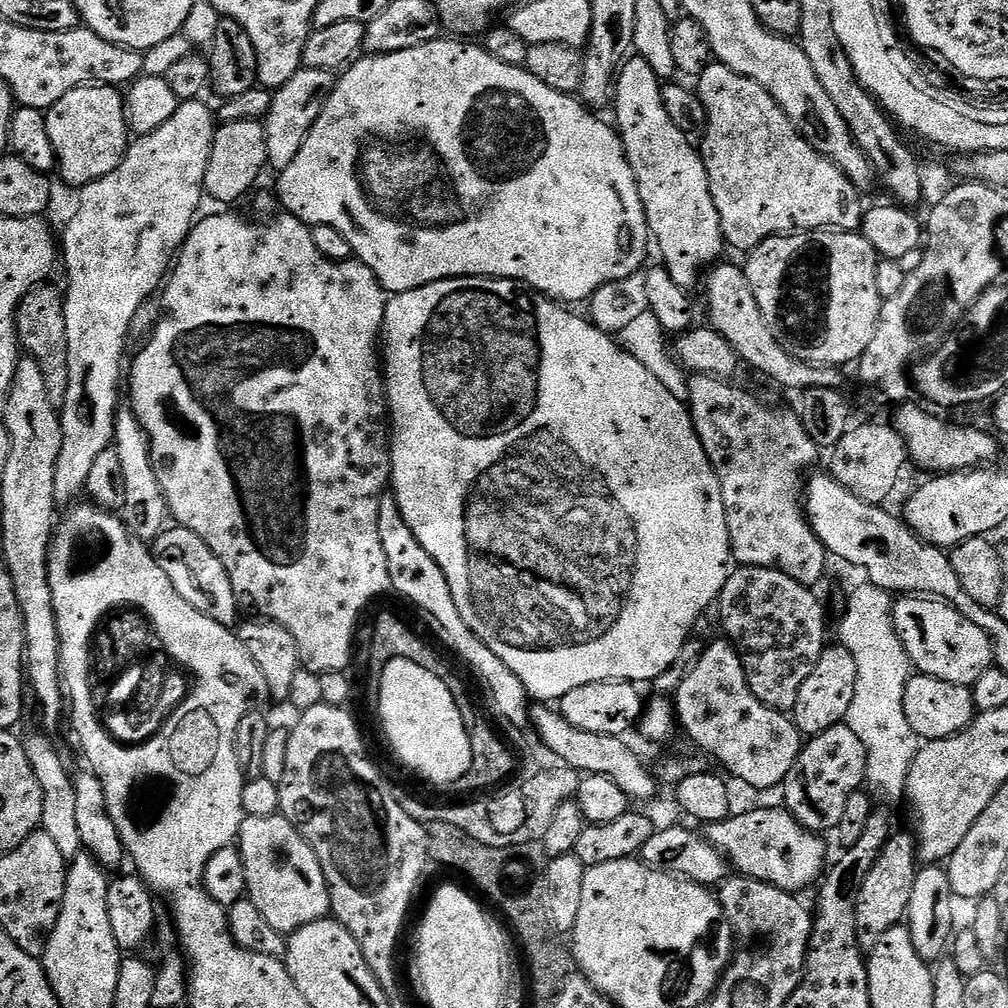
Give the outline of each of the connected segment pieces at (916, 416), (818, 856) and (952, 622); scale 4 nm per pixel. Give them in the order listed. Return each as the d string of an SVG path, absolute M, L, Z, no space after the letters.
M905 402L895 409L894 427L908 447L908 458L913 465L925 468L928 474L962 472L981 467L985 462L992 462L999 454L996 440L980 428L967 428L964 424L951 424L940 416L931 416L927 407L919 408L913 402Z
M783 806L752 808L749 812L738 812L729 815L726 820L719 820L717 824L703 825L702 835L719 852L728 857L729 865L735 871L737 868L740 871L737 873L741 877L773 884L776 888L781 888L783 892L800 894L803 888L810 887L812 883L815 885L825 875L826 865L829 863L828 848L824 845L825 837L821 833L811 832L806 826L799 824L787 808Z
M915 594L905 595L895 601L892 621L908 659L912 661L913 669L917 673L942 678L942 682L954 682L958 686L971 688L978 682L978 678L982 678L982 674L986 674L988 668L993 667L990 638L982 629L974 626L974 622L970 622L962 614L958 614L958 610L951 608L945 600L921 598Z

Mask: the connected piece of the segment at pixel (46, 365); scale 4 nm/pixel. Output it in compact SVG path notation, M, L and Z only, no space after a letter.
M45 282L39 288L31 288L22 298L16 312L16 335L20 338L20 347L31 359L42 366L46 378L46 390L53 404L63 405L68 393L68 338L66 332L66 314L64 313L65 293L51 288Z

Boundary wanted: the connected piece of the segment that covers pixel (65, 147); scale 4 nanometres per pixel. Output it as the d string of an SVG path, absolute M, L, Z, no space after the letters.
M85 84L82 88L70 90L54 102L54 106L46 112L46 134L50 134L50 142L56 151L58 176L68 184L83 186L102 178L124 161L124 154L130 143L128 114L124 110L125 97L121 89L107 84Z

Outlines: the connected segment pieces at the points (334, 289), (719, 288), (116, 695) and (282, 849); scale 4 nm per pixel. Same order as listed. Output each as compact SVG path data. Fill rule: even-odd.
M220 210L217 216L208 216L197 219L193 224L191 232L188 233L184 243L178 249L178 255L174 260L174 267L167 277L162 288L162 315L159 323L147 337L148 345L136 356L136 361L132 364L132 377L127 377L126 388L132 391L132 401L130 407L132 413L138 418L138 422L143 426L144 432L148 435L149 443L152 445L153 459L156 472L160 476L160 484L163 486L165 496L169 500L169 509L172 511L175 523L181 528L192 530L198 534L214 554L218 556L220 562L229 570L229 574L236 587L237 593L241 597L249 596L252 604L257 608L261 617L273 620L276 624L286 626L290 634L294 634L294 639L298 641L300 647L300 663L308 671L314 673L321 672L342 672L349 666L352 660L352 635L356 632L356 619L360 616L360 611L371 602L375 596L380 596L385 591L391 589L392 579L390 570L386 566L386 550L382 550L382 537L378 534L378 520L380 518L380 503L386 499L386 493L390 488L392 479L392 442L390 439L390 413L388 410L388 397L386 395L386 385L384 373L382 371L382 356L378 351L378 345L382 340L382 329L384 327L384 305L386 303L386 290L380 284L380 279L370 270L370 266L360 263L359 260L351 258L349 260L331 260L318 250L312 237L312 229L296 216L287 214L277 215L269 224L259 224L256 220L247 220L244 216L235 216L232 210Z
M720 262L715 265L707 273L706 284L708 280L708 320L707 323L722 338L726 338L726 342L736 351L737 357L741 361L744 360L756 372L761 372L764 376L769 376L776 384L781 384L784 388L793 388L796 394L803 393L805 388L838 388L843 389L844 376L839 367L829 366L827 364L807 364L806 361L800 360L783 348L776 340L774 330L766 322L766 318L762 314L762 310L758 306L758 298L754 298L754 290L750 290L750 278L746 278L743 267L738 263L724 264Z
M153 630L139 654L138 670L115 677L103 693L104 708L108 711L106 739L123 752L140 752L140 748L148 748L148 744L160 740L164 728L176 720L180 708L185 708L188 700L196 697L195 679L186 661L168 648L166 636Z
M245 816L238 847L246 870L247 899L258 906L258 914L262 914L274 930L291 934L331 913L332 903L322 866L306 838L302 838L302 834L298 834L295 826L284 816Z

